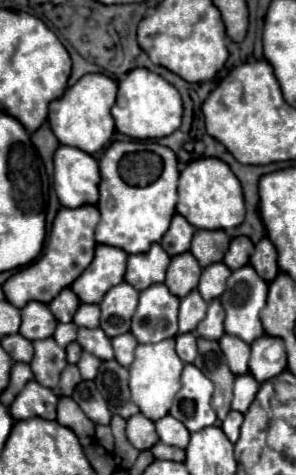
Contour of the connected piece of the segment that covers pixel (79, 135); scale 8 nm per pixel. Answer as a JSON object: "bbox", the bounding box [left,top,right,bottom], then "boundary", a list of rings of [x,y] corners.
{"bbox":[49,73,117,153],"boundary":[[[103,73],[83,75],[73,87],[69,87],[63,97],[51,101],[49,105],[49,125],[61,145],[77,147],[85,153],[95,153],[111,139],[115,131],[115,121],[111,117],[111,107],[115,103],[117,83]]]}

